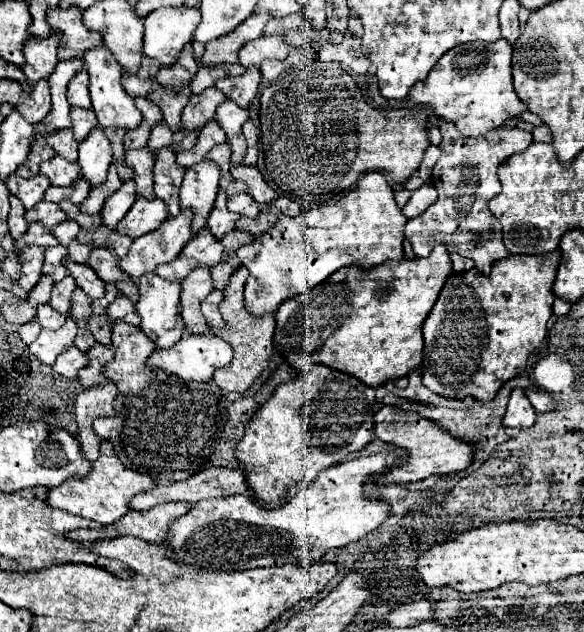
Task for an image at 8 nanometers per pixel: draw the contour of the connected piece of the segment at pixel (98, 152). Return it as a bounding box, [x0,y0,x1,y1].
[77,126,113,186]

